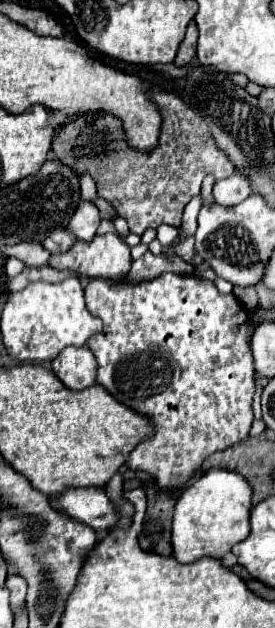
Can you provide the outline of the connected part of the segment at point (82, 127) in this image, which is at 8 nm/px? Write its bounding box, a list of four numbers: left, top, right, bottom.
[52,93,234,235]

